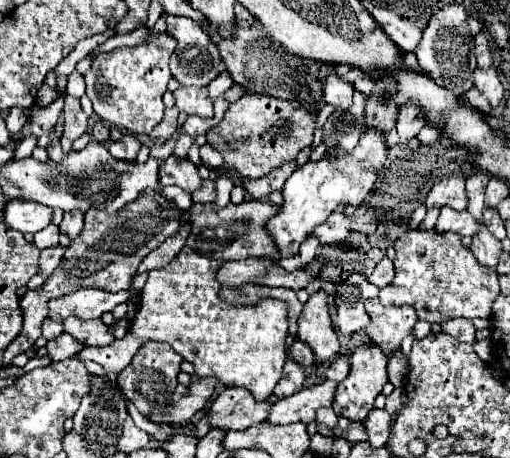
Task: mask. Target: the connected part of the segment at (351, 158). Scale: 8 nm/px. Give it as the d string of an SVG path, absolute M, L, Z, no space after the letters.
M368 129L362 133L360 143L356 145L356 149L352 153L340 153L340 157L336 161L328 161L328 157L324 155L320 161L308 161L306 165L296 169L284 183L282 207L266 223L266 231L272 237L274 245L278 247L280 257L298 255L300 245L338 207L360 205L366 199L366 195L374 189L374 183L378 179L378 173L380 173L384 161L386 161L384 137L378 131Z

